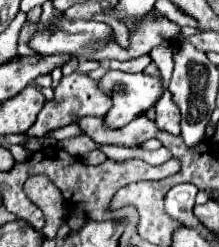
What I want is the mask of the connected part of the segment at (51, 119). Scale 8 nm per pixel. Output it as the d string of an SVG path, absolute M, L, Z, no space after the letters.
M72 72L72 74L64 76L60 80L60 84L54 88L54 98L44 104L44 108L38 114L36 124L26 134L28 136L46 136L48 132L52 132L56 128L62 128L62 126L68 126L68 124L74 124L74 122L78 122L84 116L98 116L98 118L102 118L108 112L110 106L112 104L108 102L108 96L98 88L96 80L88 78L86 74Z

